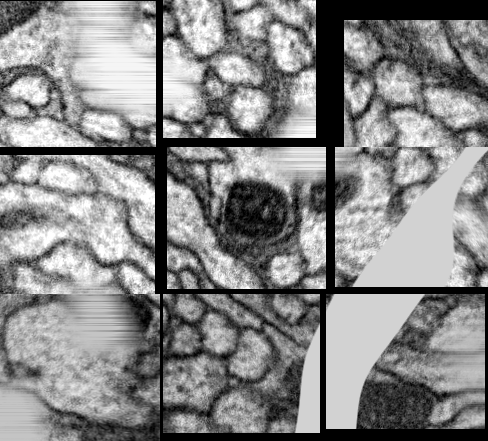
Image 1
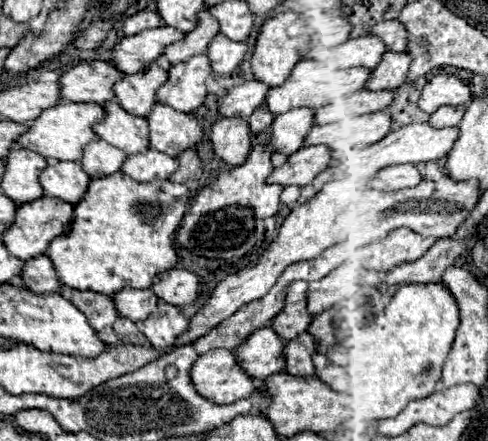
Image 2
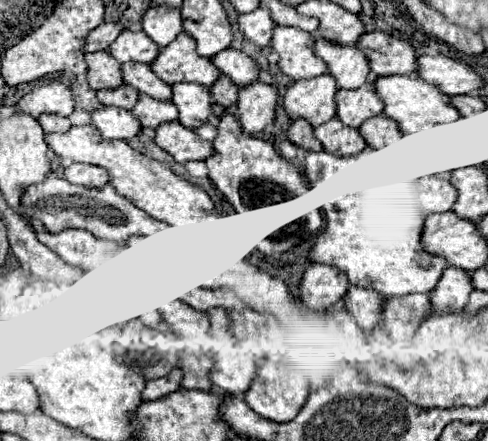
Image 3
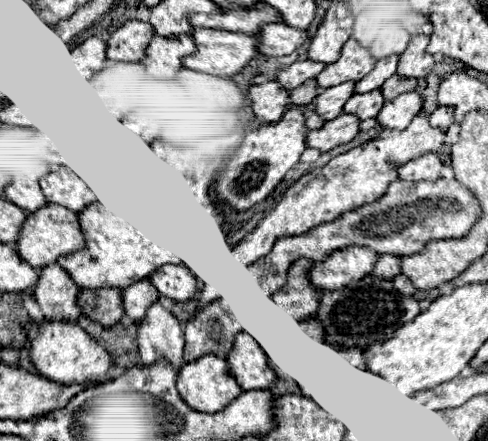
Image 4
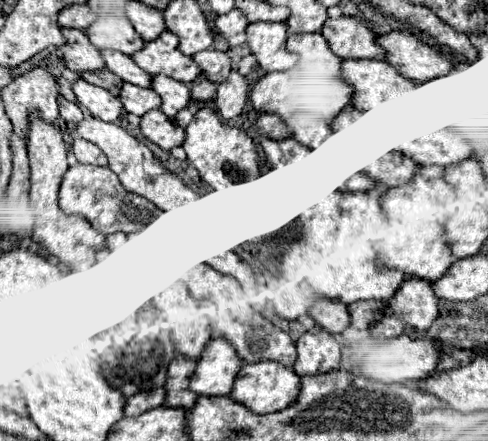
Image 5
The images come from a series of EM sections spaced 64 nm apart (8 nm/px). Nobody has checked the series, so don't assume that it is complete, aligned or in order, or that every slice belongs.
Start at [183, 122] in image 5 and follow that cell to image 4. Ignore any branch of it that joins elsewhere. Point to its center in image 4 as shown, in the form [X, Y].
[312, 123]

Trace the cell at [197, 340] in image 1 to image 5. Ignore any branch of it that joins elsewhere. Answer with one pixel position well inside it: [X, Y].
[178, 375]

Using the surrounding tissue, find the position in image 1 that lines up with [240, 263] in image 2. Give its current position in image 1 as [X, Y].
[234, 247]

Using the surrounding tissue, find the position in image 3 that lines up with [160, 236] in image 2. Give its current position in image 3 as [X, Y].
[342, 226]

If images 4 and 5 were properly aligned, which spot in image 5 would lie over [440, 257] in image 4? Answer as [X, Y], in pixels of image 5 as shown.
[80, 232]

